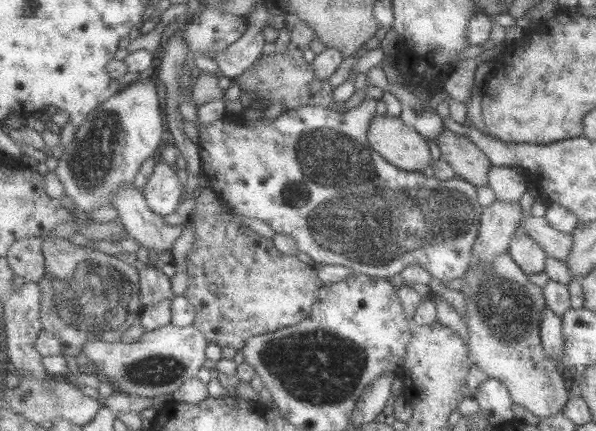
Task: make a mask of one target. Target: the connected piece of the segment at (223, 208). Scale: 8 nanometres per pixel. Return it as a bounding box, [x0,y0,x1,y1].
[184,186,326,351]

